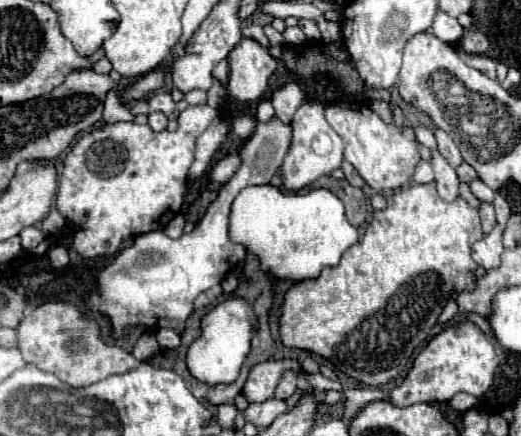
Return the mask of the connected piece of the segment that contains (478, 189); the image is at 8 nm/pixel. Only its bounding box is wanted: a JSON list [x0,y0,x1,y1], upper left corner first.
[470,179,494,203]

